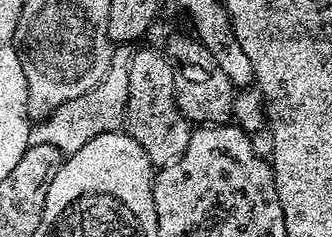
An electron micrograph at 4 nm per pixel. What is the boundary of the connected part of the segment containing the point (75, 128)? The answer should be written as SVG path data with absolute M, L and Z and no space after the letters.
M125 45L116 46L111 53L109 69L106 77L93 87L92 91L87 91L85 95L79 95L76 99L71 99L67 103L63 103L61 107L57 107L47 118L42 118L36 122L30 129L30 135L34 142L49 143L51 146L57 147L66 156L71 156L85 147L89 140L95 139L97 135L118 132L125 120L126 105L128 103L129 89L129 63L131 61L132 50Z

